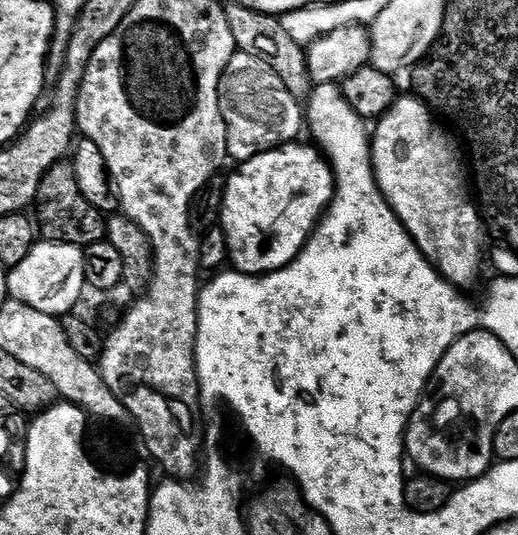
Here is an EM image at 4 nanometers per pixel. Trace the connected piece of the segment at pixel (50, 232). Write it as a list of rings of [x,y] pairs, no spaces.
[[[71,162],[55,163],[43,177],[34,200],[38,205],[38,231],[45,242],[74,244],[87,248],[107,236],[106,221],[99,209],[84,198]]]

